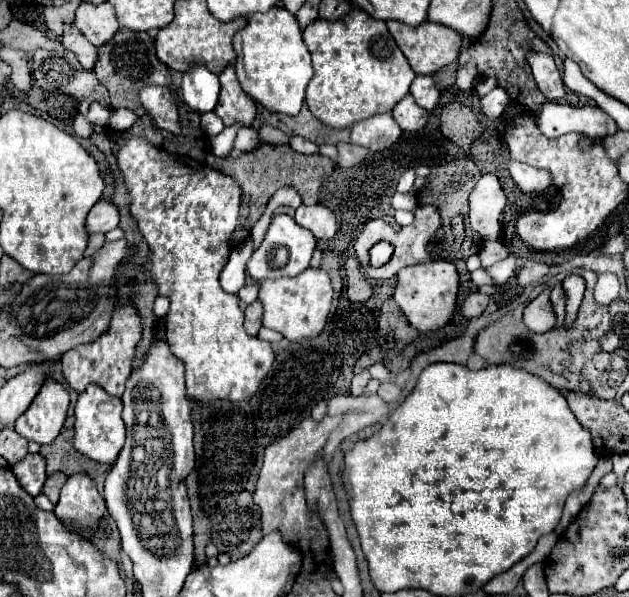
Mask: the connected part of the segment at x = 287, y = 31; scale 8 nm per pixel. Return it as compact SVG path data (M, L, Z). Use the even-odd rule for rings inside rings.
M283 6L251 14L247 18L247 26L235 34L233 46L237 53L234 66L243 90L271 112L289 116L299 114L305 100L305 86L313 78L313 68L311 54L303 42L303 30L295 14Z

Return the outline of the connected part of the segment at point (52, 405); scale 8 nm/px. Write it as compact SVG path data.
M45 378L39 394L15 422L15 432L37 444L51 444L65 422L69 392L53 378Z

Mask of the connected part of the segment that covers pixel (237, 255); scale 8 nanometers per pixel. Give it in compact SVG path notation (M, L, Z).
M249 238L245 244L241 244L239 248L235 248L231 252L231 258L227 262L227 266L223 268L219 280L221 280L221 288L225 292L231 292L231 294L237 294L241 288L243 288L243 282L247 278L245 274L245 262L249 262L249 258L253 256L253 238Z

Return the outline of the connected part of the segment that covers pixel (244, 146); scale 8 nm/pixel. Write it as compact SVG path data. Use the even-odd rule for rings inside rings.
M247 126L247 128L241 128L237 132L237 138L235 138L235 148L237 150L249 152L249 150L255 150L257 146L259 146L259 136L257 136L257 130L255 128Z

